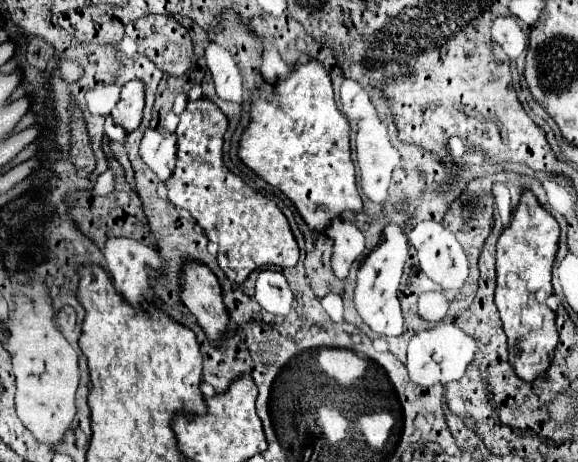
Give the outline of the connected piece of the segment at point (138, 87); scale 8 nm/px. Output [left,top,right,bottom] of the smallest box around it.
[111,79,145,131]

